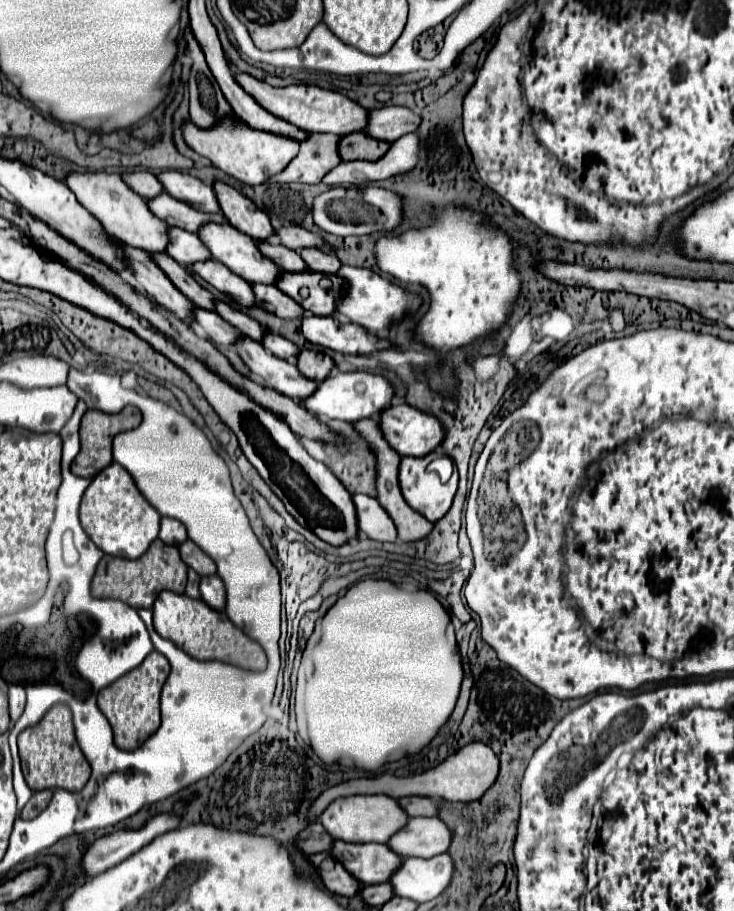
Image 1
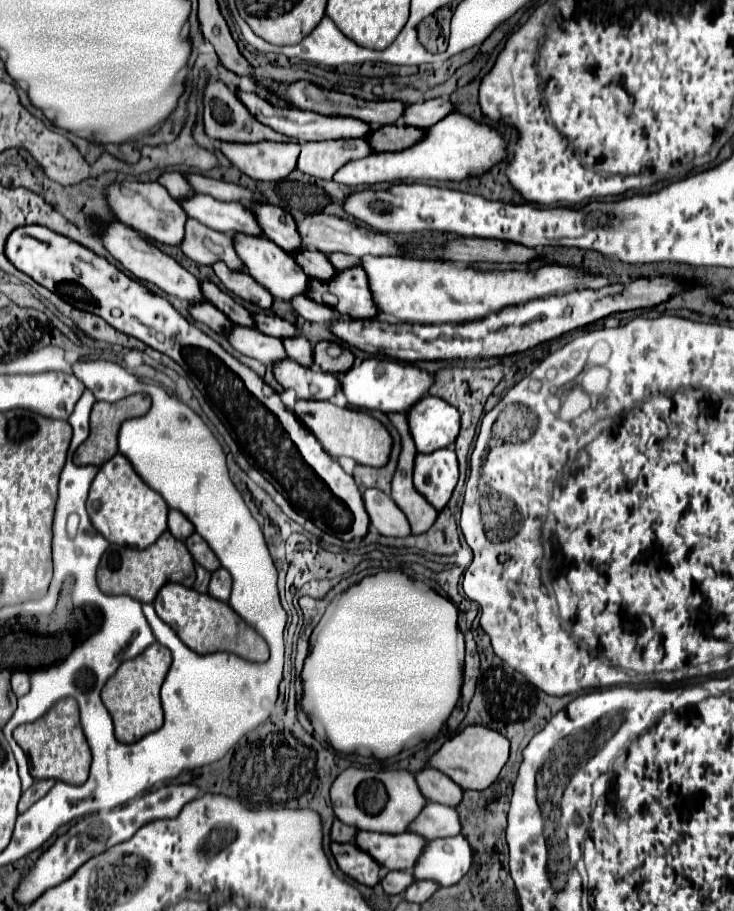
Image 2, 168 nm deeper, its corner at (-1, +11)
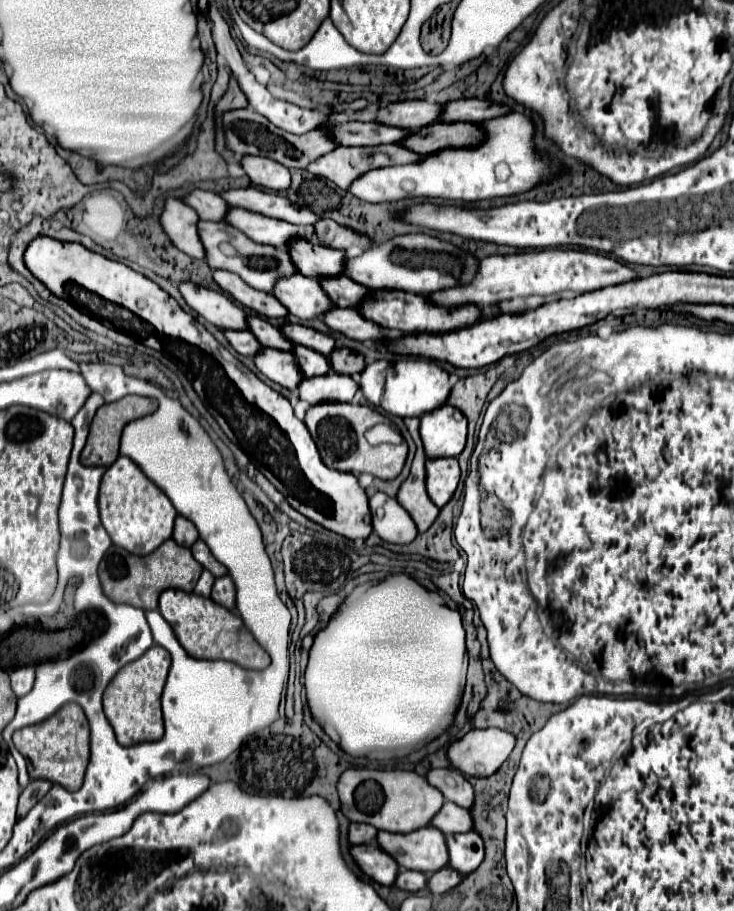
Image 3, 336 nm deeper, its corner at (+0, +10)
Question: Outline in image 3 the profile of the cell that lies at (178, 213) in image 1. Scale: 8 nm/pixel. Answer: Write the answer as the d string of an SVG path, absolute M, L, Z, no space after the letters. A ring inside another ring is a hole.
M245 208L227 210L223 222L229 226L235 226L237 230L243 230L243 234L247 234L253 242L281 246L281 248L287 246L291 236L307 236L313 232L311 226L299 228L277 218L267 218L263 214L249 212Z

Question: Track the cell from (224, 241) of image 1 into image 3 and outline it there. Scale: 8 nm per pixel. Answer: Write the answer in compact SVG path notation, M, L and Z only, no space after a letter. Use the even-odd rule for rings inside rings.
M295 272L291 278L279 278L271 294L289 310L289 314L301 320L317 318L333 308L317 278L307 278L299 272Z

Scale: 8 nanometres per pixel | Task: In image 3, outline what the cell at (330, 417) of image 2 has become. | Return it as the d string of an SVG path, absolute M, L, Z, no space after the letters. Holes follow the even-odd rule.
M323 402L323 404L315 404L307 410L305 414L305 424L309 428L309 434L313 436L319 454L323 458L323 462L329 468L335 470L343 470L343 472L353 472L353 474L361 474L361 472L369 472L381 480L393 480L399 476L405 458L407 458L407 444L377 444L371 446L365 440L365 430L373 424L379 422L387 422L387 418L377 412L371 406L361 406L361 404L339 404L339 402Z

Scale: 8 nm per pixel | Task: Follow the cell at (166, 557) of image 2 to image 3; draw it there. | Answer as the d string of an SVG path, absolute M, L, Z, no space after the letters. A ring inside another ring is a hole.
M169 538L147 556L135 556L135 554L129 554L127 550L123 550L119 546L111 546L99 564L99 578L101 578L103 592L107 594L109 600L131 604L131 606L137 606L143 610L155 610L159 594L167 588L193 592L195 574L199 580L201 570L203 568L191 556L191 550L179 546L173 538Z

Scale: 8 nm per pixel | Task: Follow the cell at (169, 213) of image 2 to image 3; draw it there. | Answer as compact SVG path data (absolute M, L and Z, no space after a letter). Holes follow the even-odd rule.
M169 196L165 200L159 224L175 248L189 254L191 258L203 258L203 244L197 236L197 212L185 206L181 200Z

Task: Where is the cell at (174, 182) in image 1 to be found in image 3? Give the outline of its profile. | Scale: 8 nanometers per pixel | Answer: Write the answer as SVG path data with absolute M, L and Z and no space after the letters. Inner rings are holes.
M237 188L237 190L225 190L219 192L223 200L227 200L229 206L239 206L269 218L285 220L295 226L305 226L305 224L315 224L319 220L317 214L313 214L307 208L301 208L293 202L289 202L285 196L263 192L257 188Z

